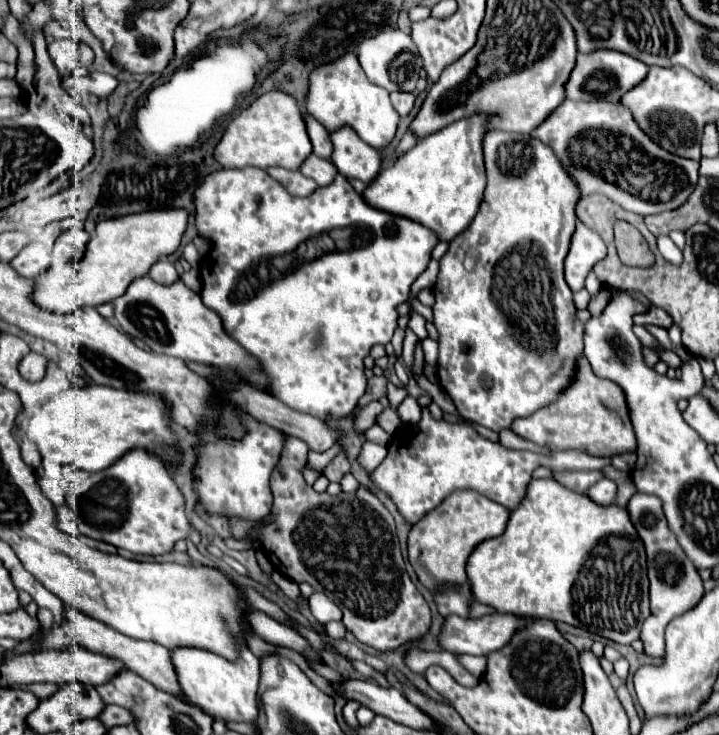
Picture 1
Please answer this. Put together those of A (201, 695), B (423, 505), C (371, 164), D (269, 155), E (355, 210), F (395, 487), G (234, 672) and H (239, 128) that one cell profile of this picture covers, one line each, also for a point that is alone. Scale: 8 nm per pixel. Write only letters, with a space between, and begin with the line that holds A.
A G
B F
C
D H
E

